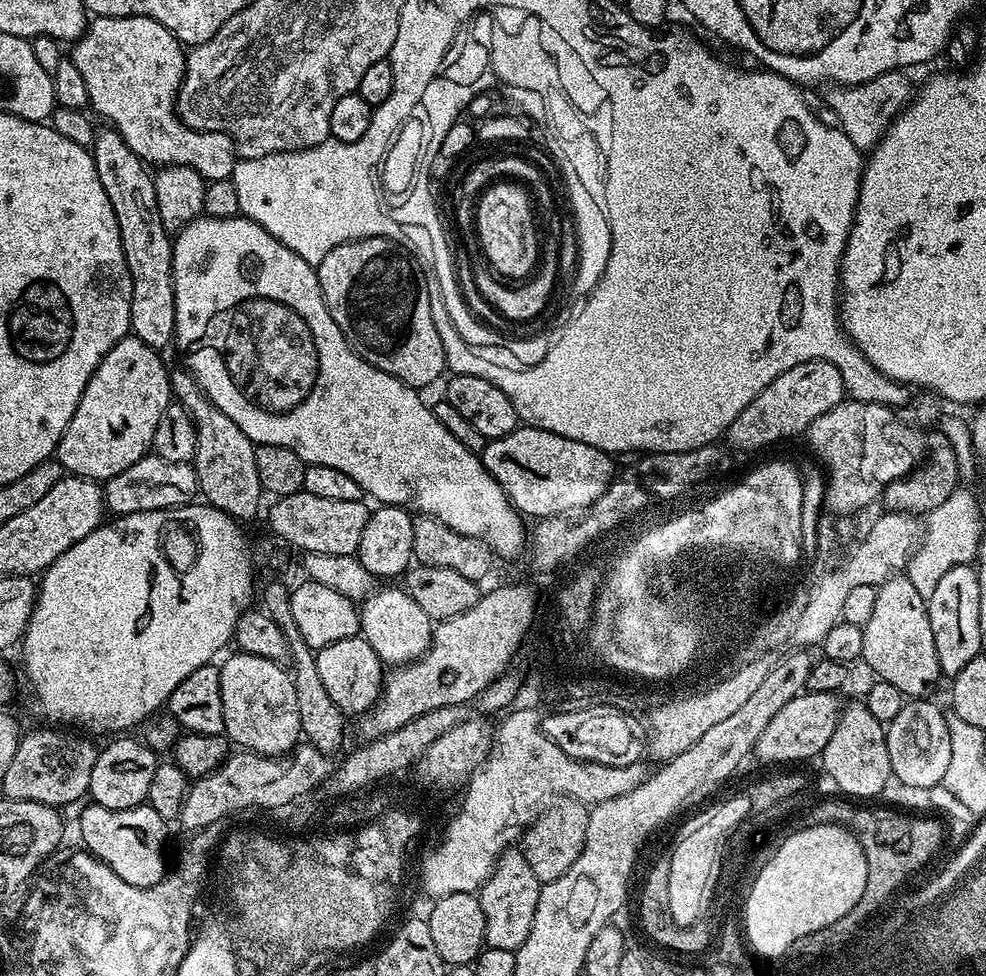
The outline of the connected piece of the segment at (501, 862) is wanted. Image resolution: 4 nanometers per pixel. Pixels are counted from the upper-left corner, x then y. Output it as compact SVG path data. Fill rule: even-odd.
M513 846L501 852L492 873L479 890L482 914L486 914L486 934L484 943L487 947L515 952L526 942L534 922L534 910L538 910L538 898L542 885L530 870L523 851Z

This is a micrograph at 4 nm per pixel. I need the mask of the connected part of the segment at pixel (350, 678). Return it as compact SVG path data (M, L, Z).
M363 635L342 638L342 642L334 642L319 649L315 655L318 674L322 677L322 683L326 685L334 706L338 706L349 717L356 716L355 718L363 717L376 707L384 686L386 665Z

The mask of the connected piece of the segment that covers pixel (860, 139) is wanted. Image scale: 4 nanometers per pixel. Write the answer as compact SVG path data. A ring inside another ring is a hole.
M903 71L887 72L870 82L851 86L832 86L827 90L828 104L836 115L835 123L841 132L861 150L871 150L884 136L884 129L908 107L914 96L914 88L908 85Z

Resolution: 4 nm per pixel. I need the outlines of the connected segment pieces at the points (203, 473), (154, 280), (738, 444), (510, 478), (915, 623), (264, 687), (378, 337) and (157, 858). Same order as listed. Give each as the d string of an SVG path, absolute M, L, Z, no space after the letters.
M173 371L170 392L175 403L181 404L196 424L198 446L194 467L200 482L199 495L237 522L254 519L262 497L258 466L254 466L256 445L249 436L242 434L242 430L238 430L234 422L230 422L230 418L226 418L226 414L222 414L222 410L218 410L218 406L212 404L212 399L200 389L199 382L191 372Z
M104 127L97 131L90 151L98 170L98 178L102 178L102 190L106 190L106 198L110 198L110 206L114 206L114 218L118 218L122 250L132 279L130 332L146 342L146 346L164 350L167 344L169 347L173 343L176 335L172 277L173 237L158 214L154 176L149 165L140 160L138 154L130 150L130 146L126 146L115 128Z
M826 360L802 362L774 378L738 418L728 428L726 440L729 440L740 452L756 452L759 448L768 448L787 436L798 437L807 432L816 418L833 410L845 399L842 373L836 364Z
M518 426L502 438L487 441L482 459L485 470L499 482L516 511L525 517L534 516L533 518L562 516L590 507L617 475L616 468L612 465L613 457L609 453L594 446L586 446L586 442L574 442L574 438L562 438L562 434L554 434L550 430L527 426Z
M906 574L890 577L885 584L876 588L874 610L870 614L870 622L862 625L862 660L868 663L873 677L890 682L890 686L898 686L906 698L924 698L939 680L942 673L939 668L938 650L934 650L934 630L930 630L928 617L928 601L918 590L914 590L914 582Z
M237 651L236 656L219 665L222 678L223 734L233 745L257 752L260 756L286 756L301 743L302 733L298 718L298 694L294 694L294 682L289 669L283 663L255 656L249 652Z
M381 236L351 240L334 246L334 250L330 250L330 254L326 254L326 258L315 265L315 269L322 298L330 310L330 318L338 322L338 330L342 330L353 350L363 360L370 362L370 366L417 390L424 390L427 384L432 384L440 375L445 375L442 338L438 338L438 330L430 314L428 277L408 249L397 241Z
M147 802L140 804L137 808L127 808L126 810L110 810L103 808L101 804L89 803L81 812L78 819L80 826L80 840L85 849L93 856L100 859L122 882L130 882L130 886L139 888L153 888L161 880L165 879L166 867L164 868L164 847L168 844L169 825Z

